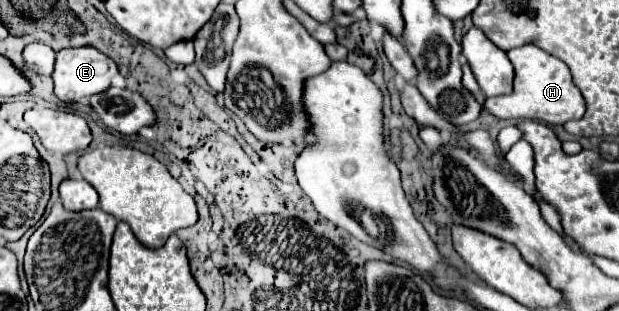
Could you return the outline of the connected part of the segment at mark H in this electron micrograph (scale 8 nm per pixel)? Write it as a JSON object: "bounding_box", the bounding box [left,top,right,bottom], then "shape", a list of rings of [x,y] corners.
{"bounding_box":[485,44,585,126],"shape":[[[525,44],[507,52],[515,68],[515,86],[509,96],[495,96],[485,100],[485,110],[502,119],[541,120],[545,124],[561,126],[569,120],[579,120],[585,114],[585,102],[581,92],[571,80],[569,68],[545,50]]]}

